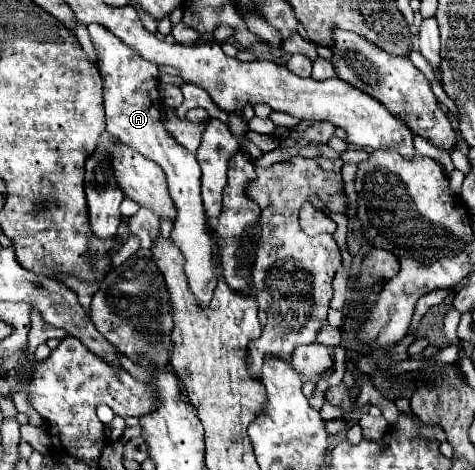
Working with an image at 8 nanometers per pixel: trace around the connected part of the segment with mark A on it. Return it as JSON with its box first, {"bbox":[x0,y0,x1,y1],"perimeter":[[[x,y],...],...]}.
{"bbox":[88,24,218,308],"perimeter":[[[88,24],[90,38],[98,54],[98,70],[104,80],[104,110],[106,110],[106,132],[116,140],[128,144],[138,154],[156,162],[168,178],[170,196],[178,208],[178,218],[172,228],[170,238],[176,242],[178,250],[184,256],[184,272],[188,278],[188,288],[192,290],[196,304],[208,308],[218,276],[216,276],[216,254],[214,254],[214,236],[206,220],[206,210],[200,196],[200,166],[194,154],[180,146],[162,124],[162,100],[158,96],[158,66],[136,54],[130,46],[124,46],[120,38],[112,36],[104,26]]]}

